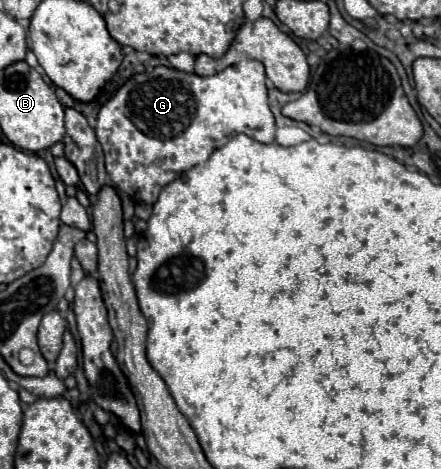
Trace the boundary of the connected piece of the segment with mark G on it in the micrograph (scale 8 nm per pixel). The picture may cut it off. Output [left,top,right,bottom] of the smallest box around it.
[96,58,276,206]

